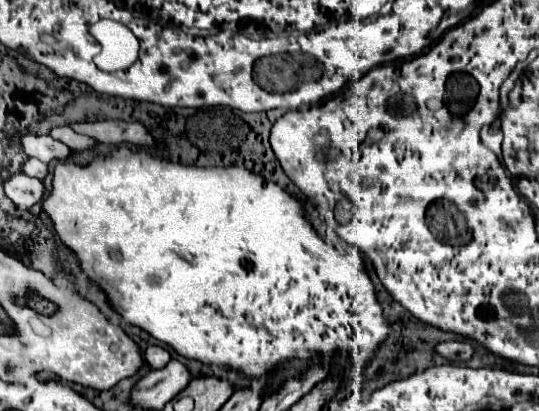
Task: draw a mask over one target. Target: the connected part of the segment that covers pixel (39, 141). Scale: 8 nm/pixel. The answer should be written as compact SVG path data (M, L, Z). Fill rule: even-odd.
M33 133L21 137L21 147L29 157L37 157L43 163L49 163L53 159L67 159L67 155L71 153L61 141L55 141L49 135L33 135Z

